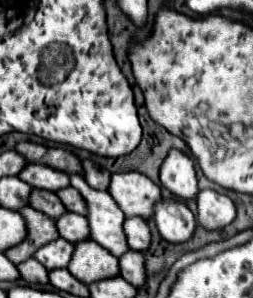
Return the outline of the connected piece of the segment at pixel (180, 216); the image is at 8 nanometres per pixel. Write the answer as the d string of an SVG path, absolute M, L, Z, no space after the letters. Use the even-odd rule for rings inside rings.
M162 201L154 211L158 231L168 243L184 243L194 235L196 219L182 201Z

